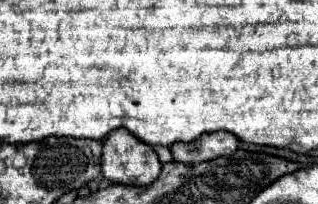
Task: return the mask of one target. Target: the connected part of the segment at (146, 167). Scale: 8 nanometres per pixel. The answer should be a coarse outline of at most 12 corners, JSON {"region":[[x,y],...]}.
{"region":[[120,128],[102,150],[102,176],[146,186],[160,174],[152,146]]}

